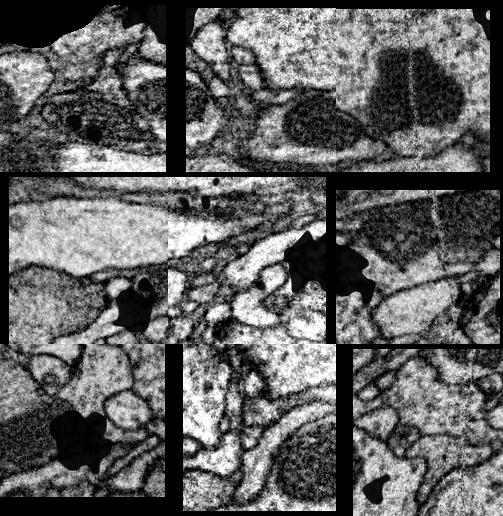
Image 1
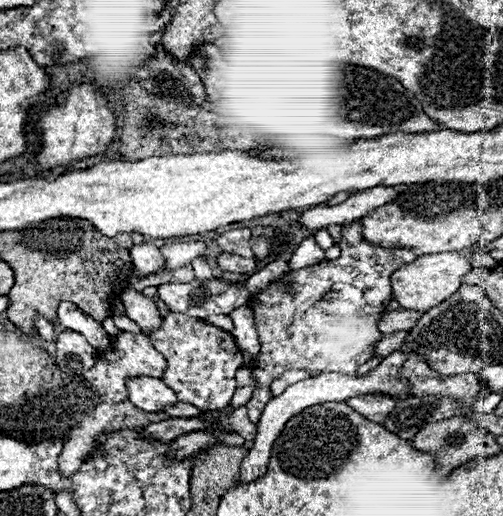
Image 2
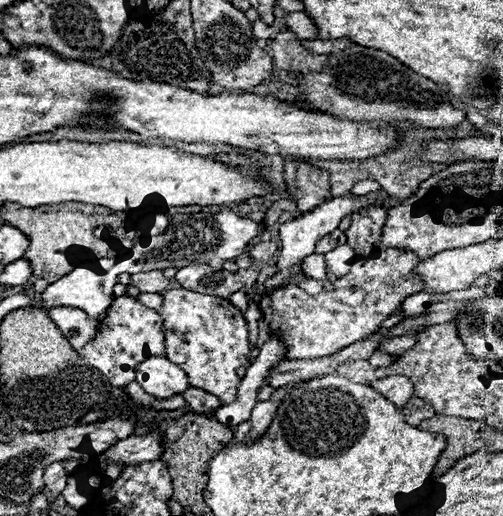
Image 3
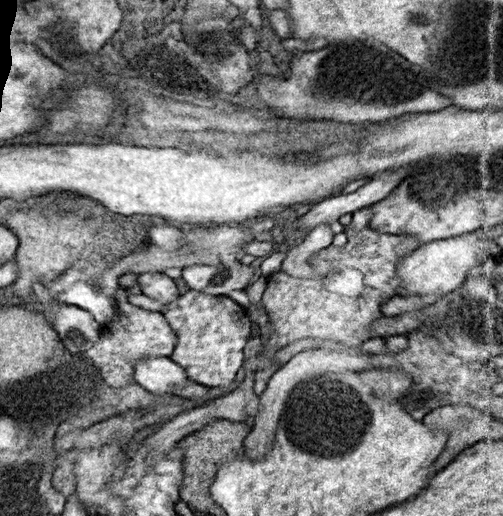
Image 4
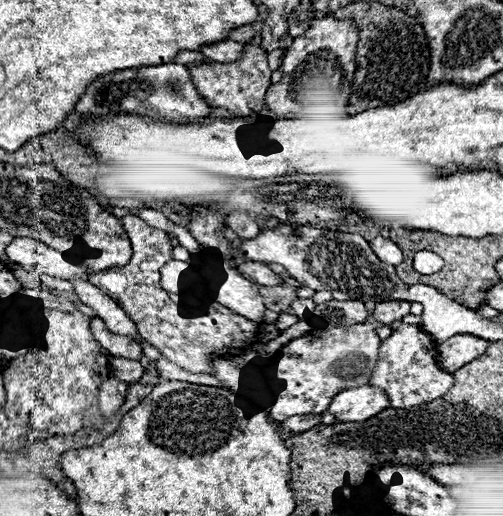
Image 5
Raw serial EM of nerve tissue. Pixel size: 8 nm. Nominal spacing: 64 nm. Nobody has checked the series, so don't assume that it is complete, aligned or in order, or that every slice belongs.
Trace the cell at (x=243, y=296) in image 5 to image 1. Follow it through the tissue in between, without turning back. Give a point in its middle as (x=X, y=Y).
(x=243, y=272)

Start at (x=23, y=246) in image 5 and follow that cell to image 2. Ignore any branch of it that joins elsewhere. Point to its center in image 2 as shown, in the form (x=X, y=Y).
(x=421, y=285)

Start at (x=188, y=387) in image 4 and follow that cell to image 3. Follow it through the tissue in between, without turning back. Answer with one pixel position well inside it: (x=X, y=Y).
(x=197, y=401)

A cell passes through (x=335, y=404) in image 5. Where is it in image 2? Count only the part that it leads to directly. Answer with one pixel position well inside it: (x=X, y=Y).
(x=151, y=395)

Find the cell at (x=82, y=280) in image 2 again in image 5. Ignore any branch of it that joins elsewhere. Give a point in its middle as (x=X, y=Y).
(x=468, y=268)

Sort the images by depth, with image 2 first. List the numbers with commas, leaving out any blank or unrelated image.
2, 4, 1, 3, 5

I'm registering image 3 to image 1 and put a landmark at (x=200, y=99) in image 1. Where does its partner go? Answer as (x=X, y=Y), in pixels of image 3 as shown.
(x=244, y=42)

